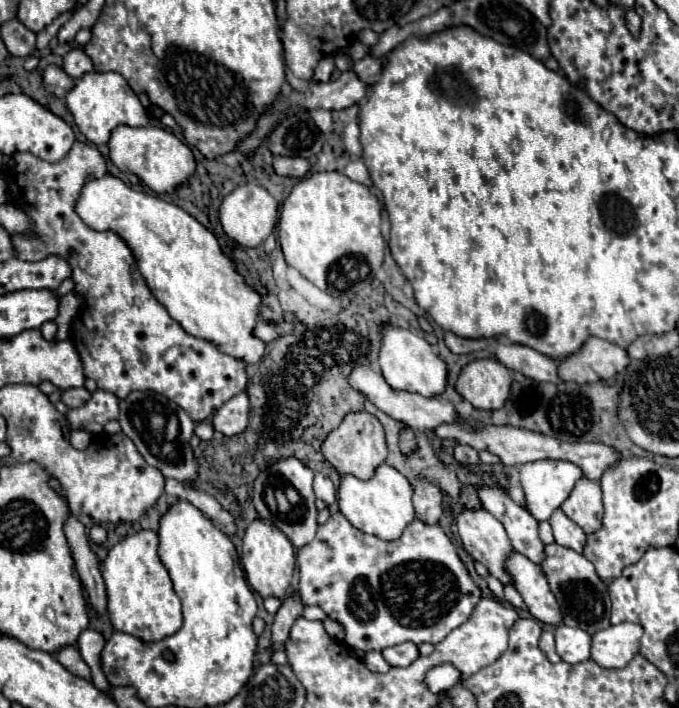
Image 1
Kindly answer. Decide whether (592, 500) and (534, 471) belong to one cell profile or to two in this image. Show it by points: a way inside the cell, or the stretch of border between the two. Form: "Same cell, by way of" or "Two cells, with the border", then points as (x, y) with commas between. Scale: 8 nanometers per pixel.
Two cells, with the border (560, 508), (564, 500), (570, 495), (575, 483), (583, 475)

